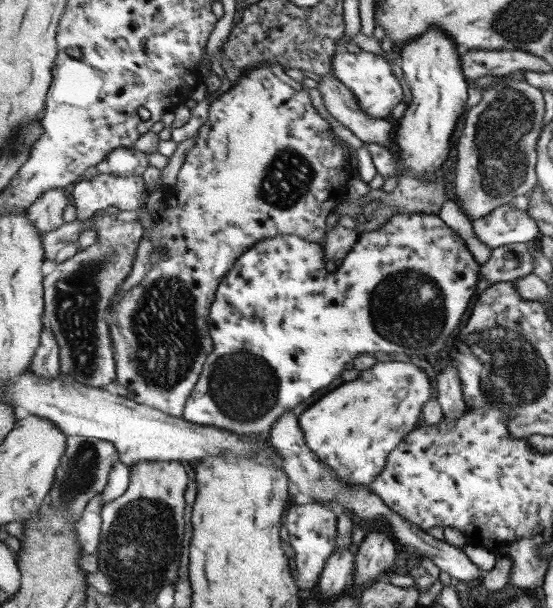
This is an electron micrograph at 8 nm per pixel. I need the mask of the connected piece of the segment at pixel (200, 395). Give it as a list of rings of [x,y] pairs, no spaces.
[[[398,213],[380,229],[360,235],[360,241],[356,243],[350,254],[338,264],[335,271],[330,273],[326,267],[324,244],[308,241],[298,234],[285,234],[276,238],[264,239],[239,258],[235,268],[224,278],[218,290],[218,298],[214,302],[215,306],[211,312],[211,332],[215,340],[215,350],[208,359],[203,378],[199,381],[191,400],[188,401],[187,412],[184,416],[186,420],[199,425],[226,429],[241,435],[263,435],[268,430],[274,429],[276,421],[280,421],[282,415],[294,410],[298,404],[302,404],[316,392],[328,388],[335,379],[340,378],[342,372],[349,369],[360,354],[400,352],[400,354],[410,354],[410,356],[428,356],[428,354],[438,354],[444,351],[454,330],[466,318],[470,304],[478,292],[478,284],[480,284],[482,265],[476,260],[472,250],[468,248],[466,240],[454,228],[450,228],[439,215],[426,213]]]

